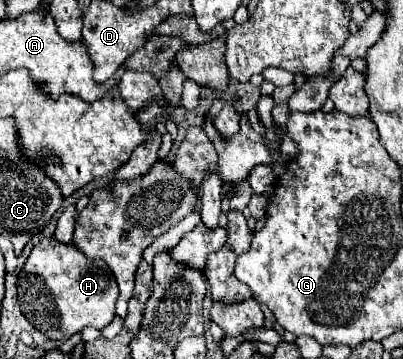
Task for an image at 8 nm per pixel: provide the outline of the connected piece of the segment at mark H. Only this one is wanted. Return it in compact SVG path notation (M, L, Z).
M42 238L18 274L18 302L36 330L52 340L66 340L84 326L102 330L114 318L118 284L104 260L86 258L76 246Z

